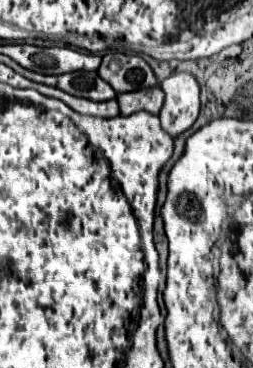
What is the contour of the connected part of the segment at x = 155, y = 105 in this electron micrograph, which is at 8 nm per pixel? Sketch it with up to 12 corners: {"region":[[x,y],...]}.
{"region":[[151,89],[121,93],[121,115],[161,111],[165,95]]}

